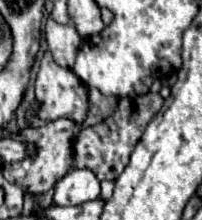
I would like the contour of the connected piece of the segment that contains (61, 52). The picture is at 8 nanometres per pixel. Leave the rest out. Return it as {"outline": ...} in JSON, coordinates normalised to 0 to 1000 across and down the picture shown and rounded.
{"outline":[[[243,82],[233,127],[223,127],[223,164],[233,164],[243,236],[262,245],[262,273],[302,309],[361,309],[361,282],[371,282],[391,200],[401,200],[401,173],[391,173],[371,118],[361,109],[302,118]]]}

